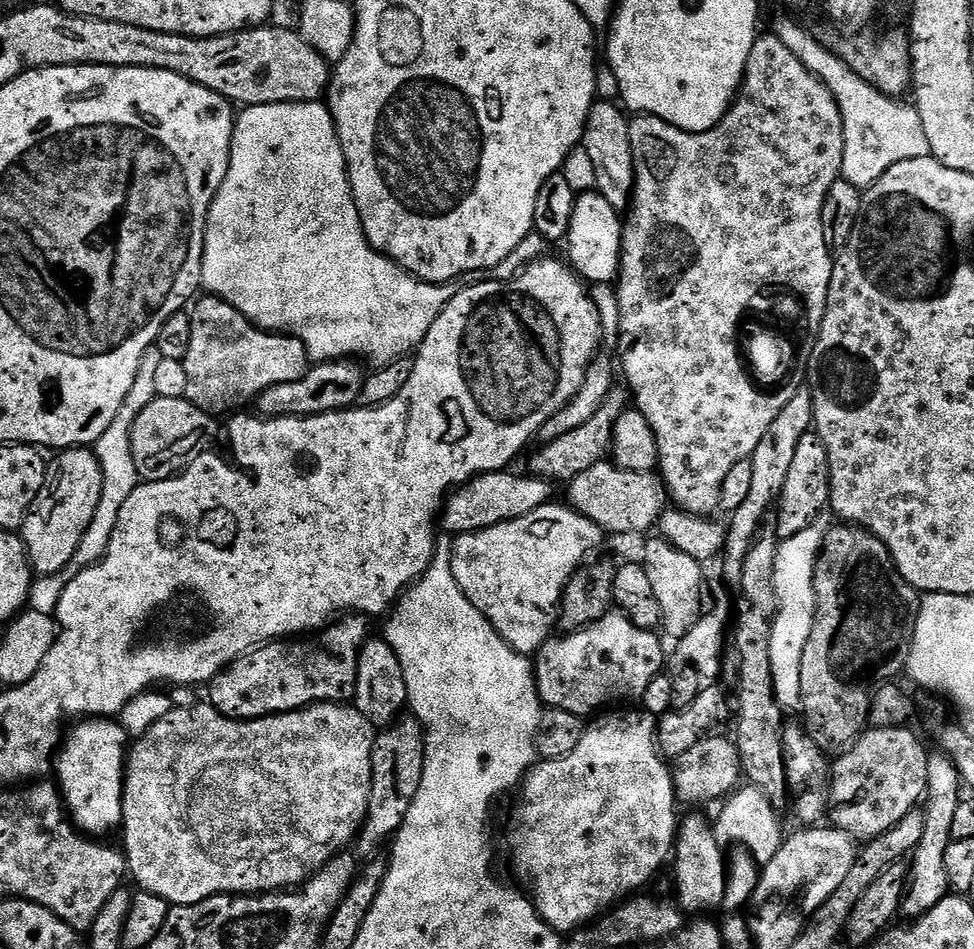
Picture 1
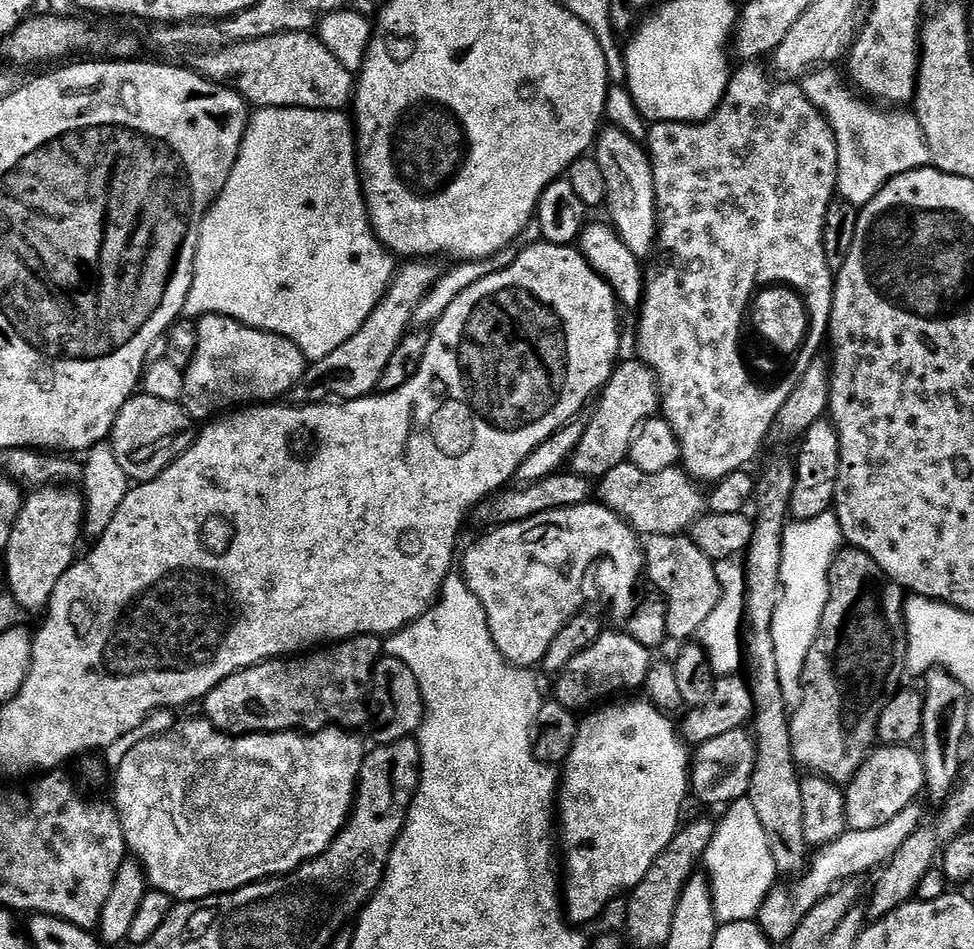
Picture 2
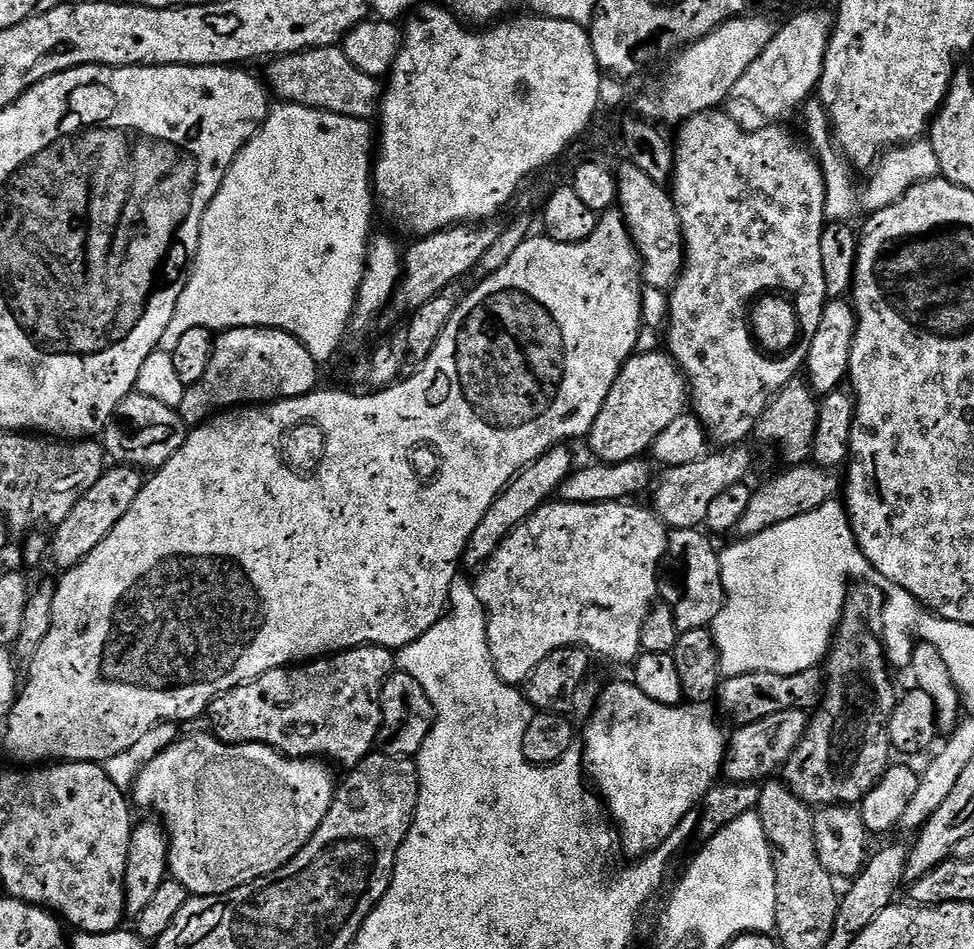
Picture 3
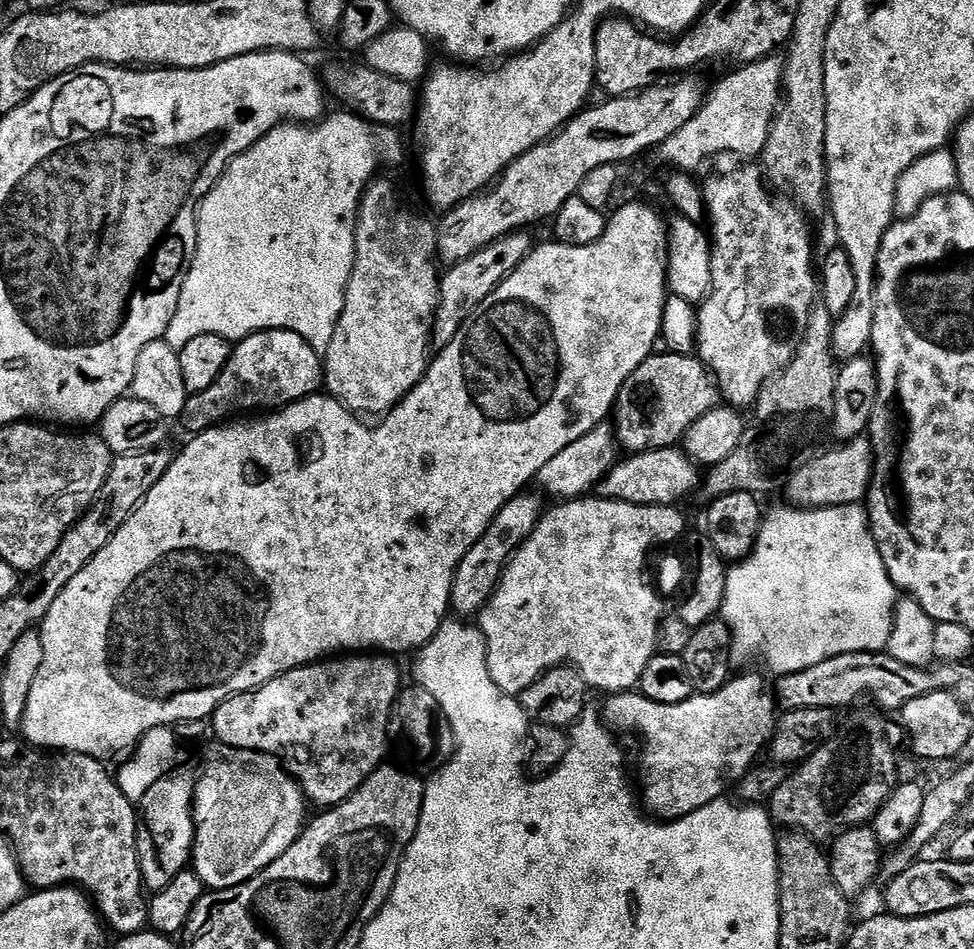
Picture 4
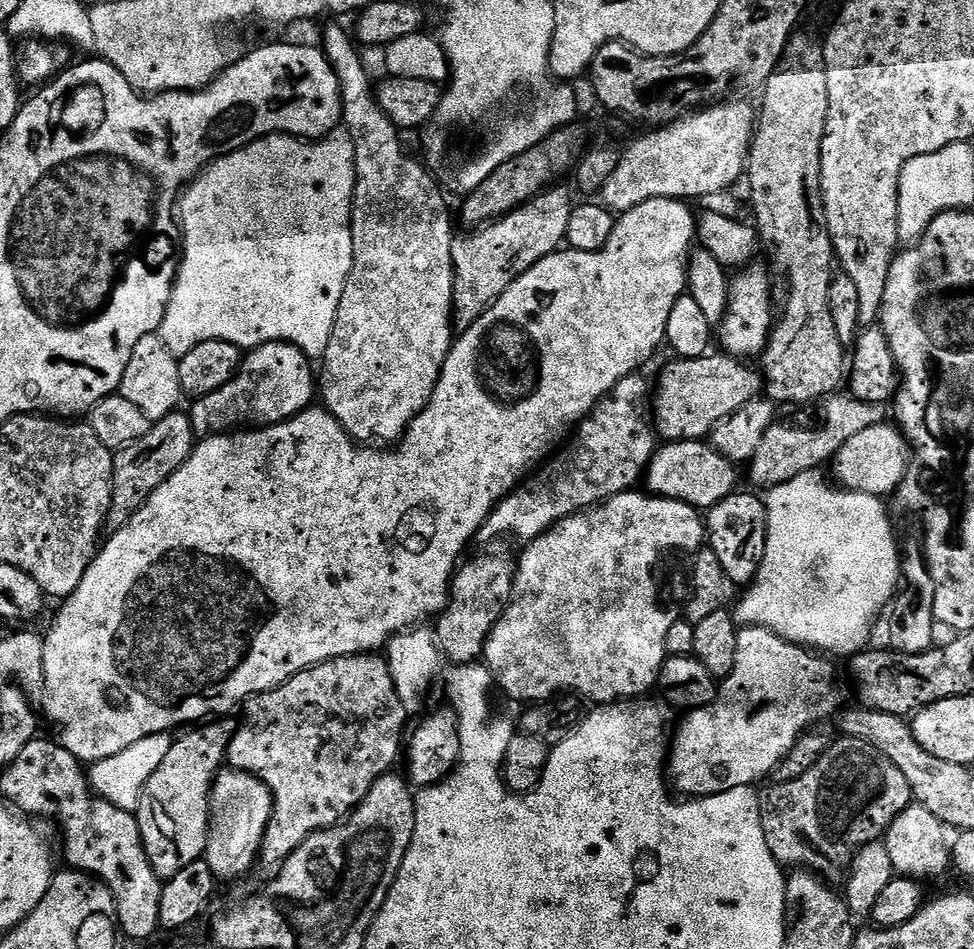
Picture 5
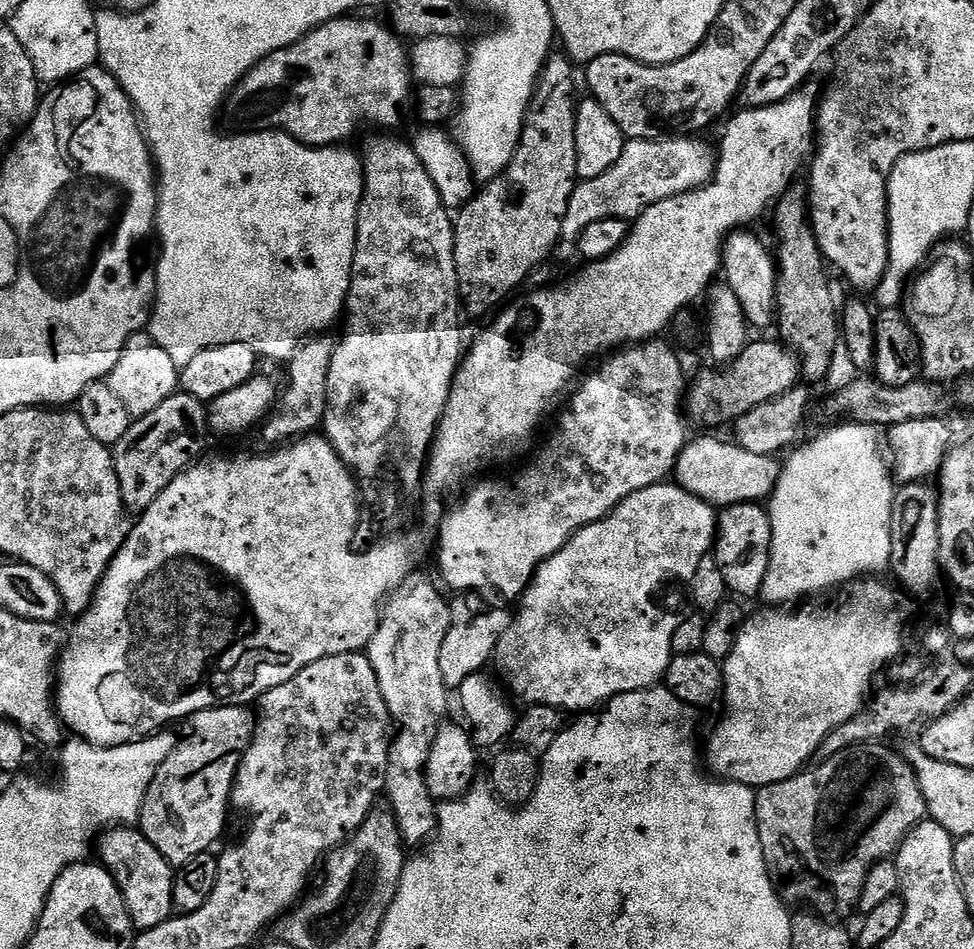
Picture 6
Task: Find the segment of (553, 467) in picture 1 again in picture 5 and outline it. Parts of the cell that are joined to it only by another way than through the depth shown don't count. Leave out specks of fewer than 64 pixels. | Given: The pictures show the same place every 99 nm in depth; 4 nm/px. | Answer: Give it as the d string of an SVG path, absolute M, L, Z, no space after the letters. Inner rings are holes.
M707 354L692 359L673 359L673 364L664 368L660 381L654 384L654 395L650 400L650 412L654 417L654 428L659 439L704 440L722 421L731 418L762 392L762 376L751 368L751 363L727 354Z

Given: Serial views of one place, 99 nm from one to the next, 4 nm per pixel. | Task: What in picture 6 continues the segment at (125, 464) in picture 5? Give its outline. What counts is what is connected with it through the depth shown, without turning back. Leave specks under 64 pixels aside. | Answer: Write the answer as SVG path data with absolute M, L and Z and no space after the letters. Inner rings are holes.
M177 391L150 414L133 419L130 430L115 444L112 457L116 463L122 502L129 513L144 512L182 474L205 455L204 443L210 440L208 410L205 401Z

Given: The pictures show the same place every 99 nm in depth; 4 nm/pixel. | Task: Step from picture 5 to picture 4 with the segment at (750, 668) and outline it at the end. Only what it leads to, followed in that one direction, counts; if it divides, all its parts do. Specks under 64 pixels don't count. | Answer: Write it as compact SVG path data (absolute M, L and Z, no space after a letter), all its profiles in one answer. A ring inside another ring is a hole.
M756 672L733 675L716 693L693 694L686 702L677 704L659 704L636 690L609 695L607 700L603 723L613 733L633 732L640 736L644 747L640 752L640 784L638 780L642 804L653 817L664 822L694 814L694 810L721 799L727 793L724 791L729 791L761 759L760 750L771 741L778 723L778 701Z

